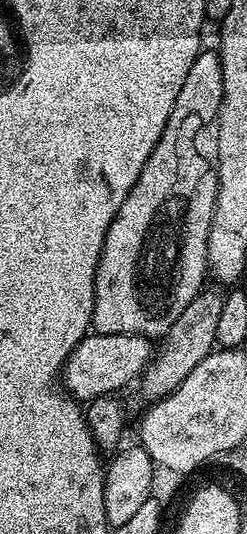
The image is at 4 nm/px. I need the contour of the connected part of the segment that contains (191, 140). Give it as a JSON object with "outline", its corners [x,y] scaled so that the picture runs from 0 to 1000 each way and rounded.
{"outline":[[[814,92],[810,101],[785,112],[785,120],[769,120],[769,135],[753,135],[753,150],[737,155],[737,172],[721,172],[721,187],[704,187],[704,210],[688,210],[688,225],[672,225],[672,240],[656,240],[656,255],[640,262],[640,270],[623,270],[623,285],[607,285],[559,337],[526,352],[510,375],[494,375],[494,390],[478,390],[478,397],[429,434],[429,446],[413,457],[413,472],[397,487],[397,502],[389,504],[389,522],[381,524],[381,577],[372,579],[368,616],[385,624],[575,625],[603,637],[644,635],[688,614],[688,607],[704,607],[704,599],[721,599],[721,592],[737,592],[753,569],[769,569],[769,562],[785,562],[785,554],[802,554],[810,545],[830,541],[834,528],[826,528],[826,521],[846,519],[842,436],[858,418],[858,399],[874,388],[874,315],[846,283],[838,288],[826,279],[838,273],[846,279],[850,245],[870,238],[874,213],[891,208],[895,191],[899,120],[891,118],[887,99],[870,92]]]}

